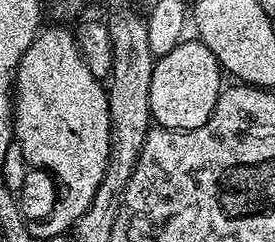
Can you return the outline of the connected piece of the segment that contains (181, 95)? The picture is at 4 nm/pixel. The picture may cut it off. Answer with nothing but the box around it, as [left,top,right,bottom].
[149,38,225,132]

